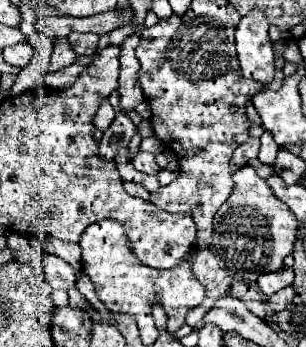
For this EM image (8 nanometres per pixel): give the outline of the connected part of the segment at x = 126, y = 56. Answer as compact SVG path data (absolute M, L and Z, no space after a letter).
M137 28L137 34L125 38L125 42L121 44L121 76L119 76L119 108L123 114L135 110L137 104L143 102L143 92L139 88L139 80L137 80L137 70L139 70L139 62L135 60L135 44L139 44L139 32L141 28Z

